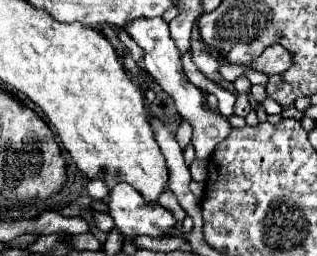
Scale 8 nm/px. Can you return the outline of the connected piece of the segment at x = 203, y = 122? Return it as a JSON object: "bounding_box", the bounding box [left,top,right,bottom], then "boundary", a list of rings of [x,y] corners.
{"bounding_box":[123,18,233,160],"boundary":[[[135,18],[135,20],[129,20],[123,26],[123,30],[143,48],[143,52],[145,52],[145,58],[143,58],[145,70],[173,98],[179,116],[191,124],[191,128],[193,128],[193,142],[191,144],[195,146],[197,158],[207,160],[207,156],[215,150],[215,146],[219,142],[223,142],[227,138],[227,134],[231,134],[233,126],[231,126],[227,116],[219,114],[217,110],[207,108],[203,92],[187,80],[183,68],[181,68],[181,54],[179,54],[175,42],[171,40],[171,34],[169,34],[169,24],[163,18]]]}

